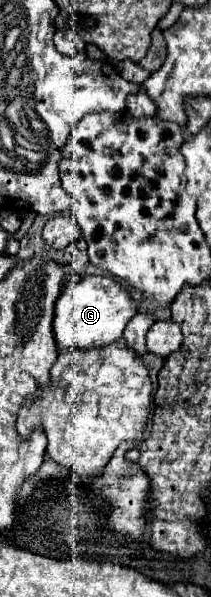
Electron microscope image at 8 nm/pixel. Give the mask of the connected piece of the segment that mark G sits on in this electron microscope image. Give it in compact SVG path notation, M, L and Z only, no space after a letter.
M86 276L78 284L66 286L60 298L56 300L54 322L52 322L56 348L62 354L70 348L90 350L90 348L108 346L110 342L122 338L124 326L130 322L134 314L136 314L136 306L120 284L104 276Z

